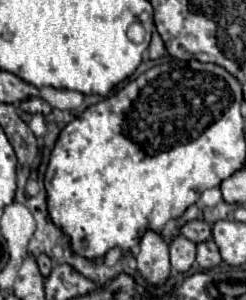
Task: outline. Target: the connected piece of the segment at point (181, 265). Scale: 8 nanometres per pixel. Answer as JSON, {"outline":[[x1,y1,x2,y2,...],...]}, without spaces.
{"outline":[[176,236,172,240,172,246,170,246,170,262,172,262,172,268,180,274,188,272,190,266,194,264,196,260,196,244,186,240,184,236]]}

